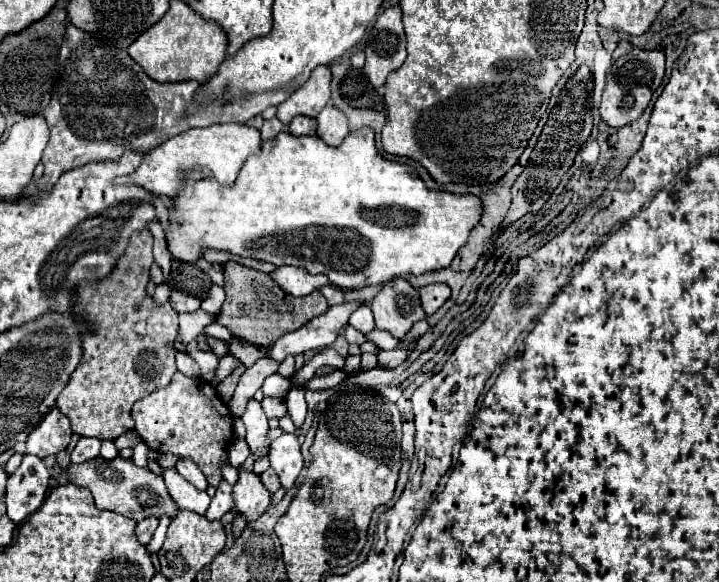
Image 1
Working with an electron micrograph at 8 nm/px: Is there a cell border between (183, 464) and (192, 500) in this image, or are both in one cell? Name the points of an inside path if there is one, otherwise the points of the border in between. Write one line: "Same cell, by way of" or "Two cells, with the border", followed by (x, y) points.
Two cells, with the border (175, 468), (196, 489), (207, 491)

